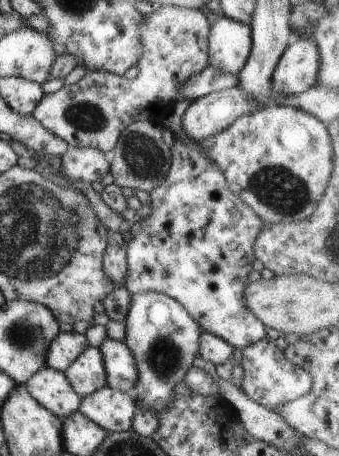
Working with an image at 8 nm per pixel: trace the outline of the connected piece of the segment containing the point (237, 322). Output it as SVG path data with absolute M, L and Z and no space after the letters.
M177 137L171 150L169 174L153 192L148 193L151 214L130 226L133 239L126 251L125 287L132 294L144 291L167 294L192 315L203 331L229 342L235 349L243 350L267 335L265 326L247 308L243 296L243 290L249 284L248 276L254 270L252 264L256 257L253 244L261 232L263 220L229 190L223 172L201 152L199 144Z

